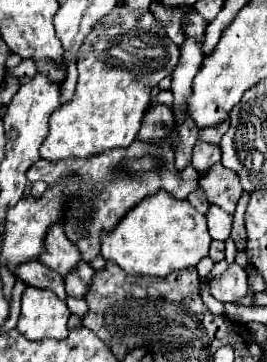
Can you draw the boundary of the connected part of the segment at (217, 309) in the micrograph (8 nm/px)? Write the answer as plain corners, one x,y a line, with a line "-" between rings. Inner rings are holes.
205,282
205,286
203,286
203,294
201,294
201,300
205,302
207,310
209,310
213,316
223,316
223,314
225,314
225,306
219,304
215,298
211,298
211,294
207,294
207,292
209,292
209,288
207,288
207,282

